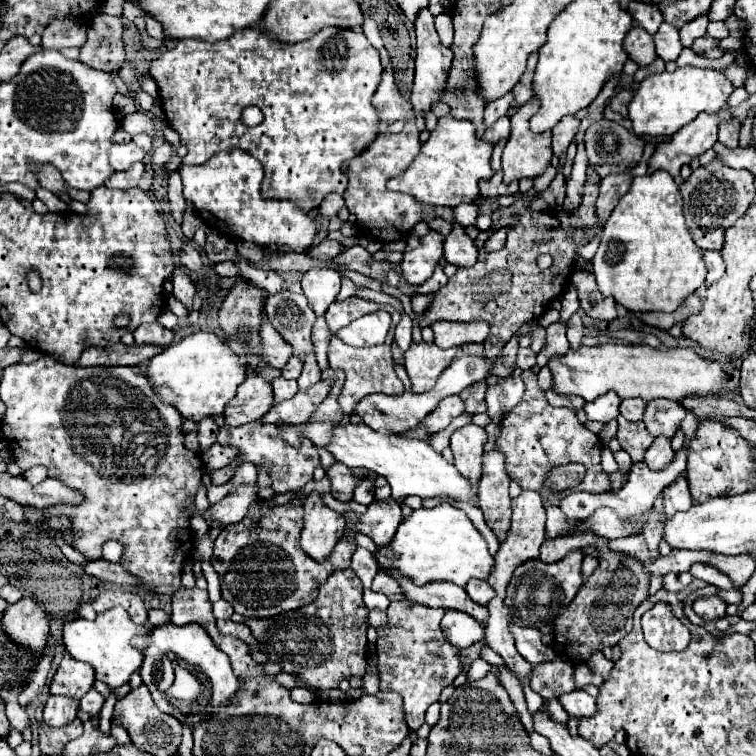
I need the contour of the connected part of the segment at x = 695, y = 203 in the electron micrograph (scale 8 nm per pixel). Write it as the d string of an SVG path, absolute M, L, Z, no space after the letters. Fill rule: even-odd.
M713 159L709 165L699 167L691 173L691 177L679 187L683 195L683 213L685 219L691 223L691 227L729 227L735 223L735 219L743 211L743 183L753 183L753 173L741 169L731 169L723 165L721 161Z

